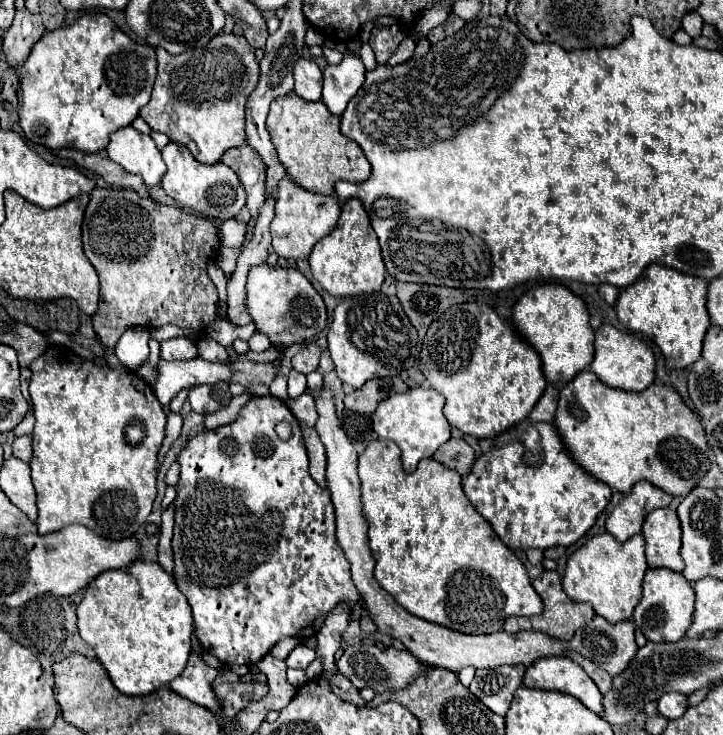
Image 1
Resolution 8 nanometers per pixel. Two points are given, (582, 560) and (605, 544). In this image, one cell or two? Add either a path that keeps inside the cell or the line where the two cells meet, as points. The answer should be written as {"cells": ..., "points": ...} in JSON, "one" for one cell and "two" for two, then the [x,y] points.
{"cells":"one","points":[[591,547]]}

